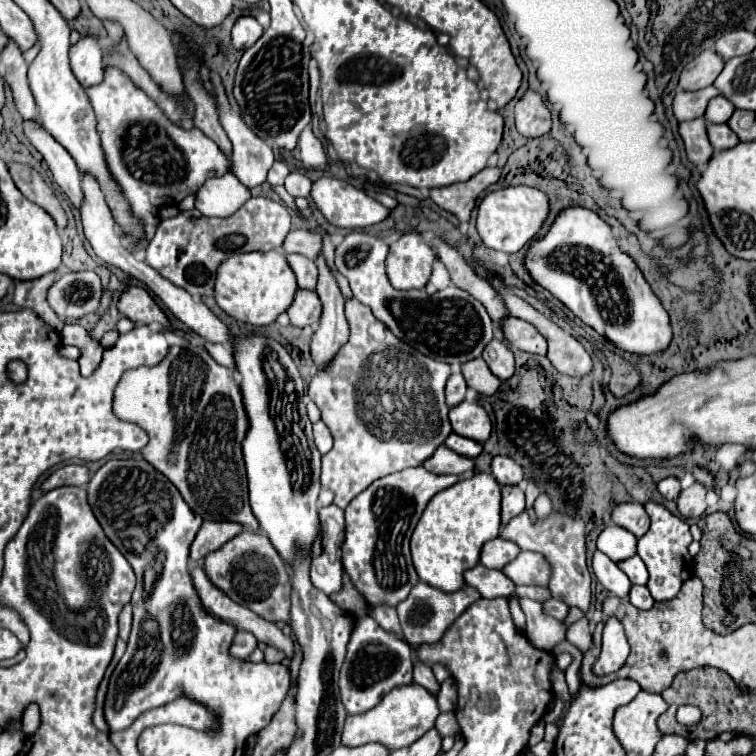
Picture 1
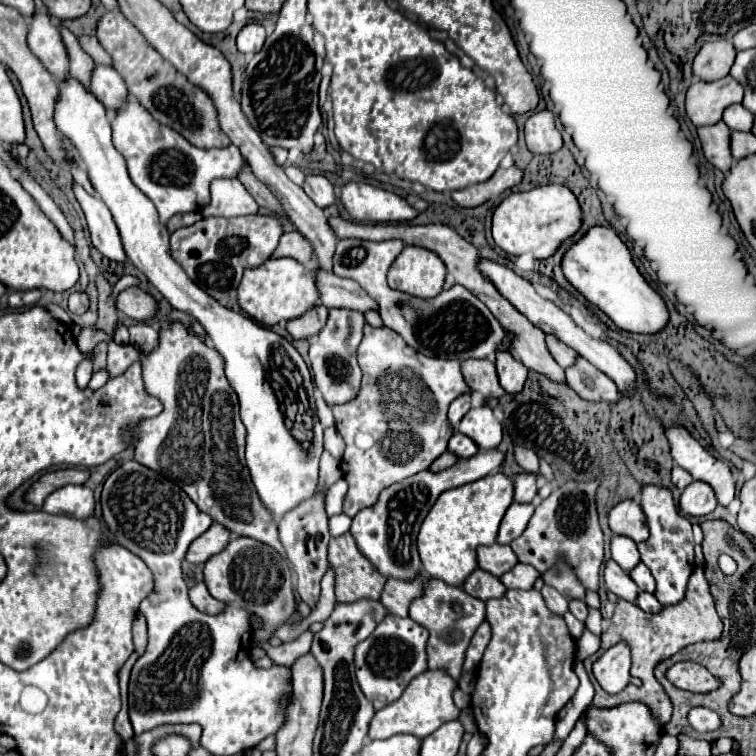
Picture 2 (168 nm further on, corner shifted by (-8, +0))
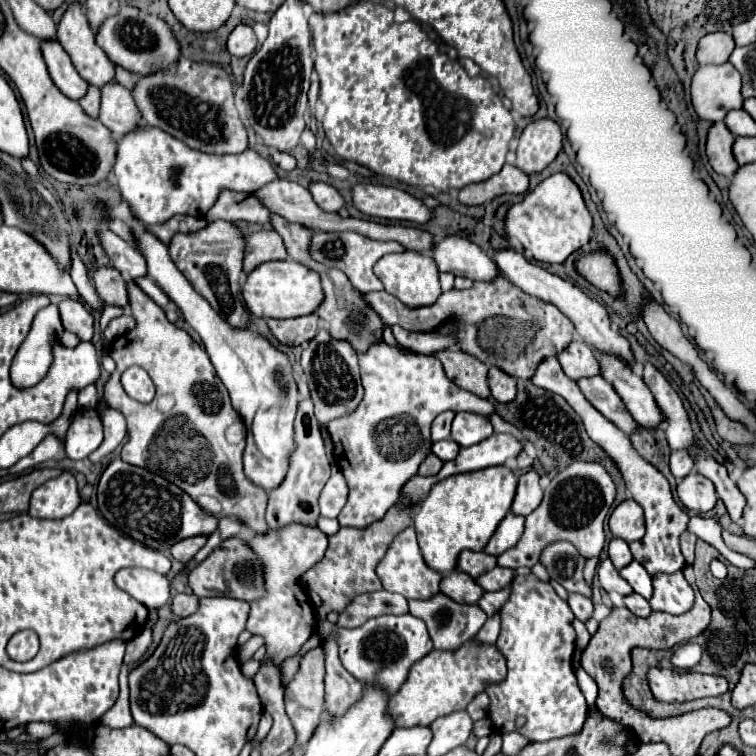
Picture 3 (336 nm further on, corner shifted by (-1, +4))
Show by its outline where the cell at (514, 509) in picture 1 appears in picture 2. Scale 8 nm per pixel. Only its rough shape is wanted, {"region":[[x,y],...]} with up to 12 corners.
{"region":[[514,502],[504,514],[498,542],[524,532],[534,504]]}

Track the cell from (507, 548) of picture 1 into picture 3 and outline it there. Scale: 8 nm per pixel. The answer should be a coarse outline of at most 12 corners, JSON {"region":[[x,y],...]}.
{"region":[[463,550],[457,568],[473,578],[493,570],[497,556]]}

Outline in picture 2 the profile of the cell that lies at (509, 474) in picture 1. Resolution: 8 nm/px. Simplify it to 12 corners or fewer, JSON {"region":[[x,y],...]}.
{"region":[[518,474],[514,502],[534,502],[536,474]]}

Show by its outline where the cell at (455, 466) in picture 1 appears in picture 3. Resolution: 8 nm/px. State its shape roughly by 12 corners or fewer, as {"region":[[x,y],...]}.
{"region":[[431,452],[419,466],[419,474],[437,474],[443,462]]}

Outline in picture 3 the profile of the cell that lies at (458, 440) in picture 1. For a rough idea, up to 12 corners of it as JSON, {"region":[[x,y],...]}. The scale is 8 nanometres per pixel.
{"region":[[451,438],[433,444],[431,452],[443,462],[453,460],[459,444]]}

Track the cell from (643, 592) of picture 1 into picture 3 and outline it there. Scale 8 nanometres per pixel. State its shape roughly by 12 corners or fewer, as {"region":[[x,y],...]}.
{"region":[[641,594],[625,596],[625,606],[639,618],[653,610]]}

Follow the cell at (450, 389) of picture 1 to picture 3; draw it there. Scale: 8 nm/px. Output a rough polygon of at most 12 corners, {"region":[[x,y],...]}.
{"region":[[451,410],[441,412],[433,420],[431,440],[449,438],[453,414]]}

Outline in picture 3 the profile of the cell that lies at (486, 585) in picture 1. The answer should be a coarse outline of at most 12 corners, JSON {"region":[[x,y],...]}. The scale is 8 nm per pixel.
{"region":[[453,570],[441,580],[441,592],[465,604],[485,594],[475,578]]}

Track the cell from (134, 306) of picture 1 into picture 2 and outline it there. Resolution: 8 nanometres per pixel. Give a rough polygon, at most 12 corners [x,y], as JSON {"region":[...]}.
{"region":[[138,286],[116,296],[116,308],[134,320],[158,312],[156,300]]}

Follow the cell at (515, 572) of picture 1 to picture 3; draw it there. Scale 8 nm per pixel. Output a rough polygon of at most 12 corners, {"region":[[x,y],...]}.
{"region":[[497,566],[477,578],[487,590],[503,590],[515,578],[515,570]]}

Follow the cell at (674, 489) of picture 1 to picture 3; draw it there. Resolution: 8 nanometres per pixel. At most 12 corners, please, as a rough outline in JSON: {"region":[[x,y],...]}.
{"region":[[673,452],[669,466],[675,480],[693,470],[687,452]]}

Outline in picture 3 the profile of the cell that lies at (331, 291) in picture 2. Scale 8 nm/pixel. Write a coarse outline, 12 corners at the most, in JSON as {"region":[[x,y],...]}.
{"region":[[507,278],[409,308],[361,294],[389,326],[457,314],[461,350],[515,378],[573,340],[573,324]]}

